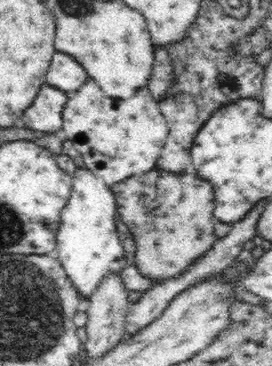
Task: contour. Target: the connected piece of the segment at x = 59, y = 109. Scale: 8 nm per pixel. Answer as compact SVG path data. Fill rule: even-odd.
M45 82L33 103L24 109L19 124L44 133L61 133L64 105L68 99L69 94Z

